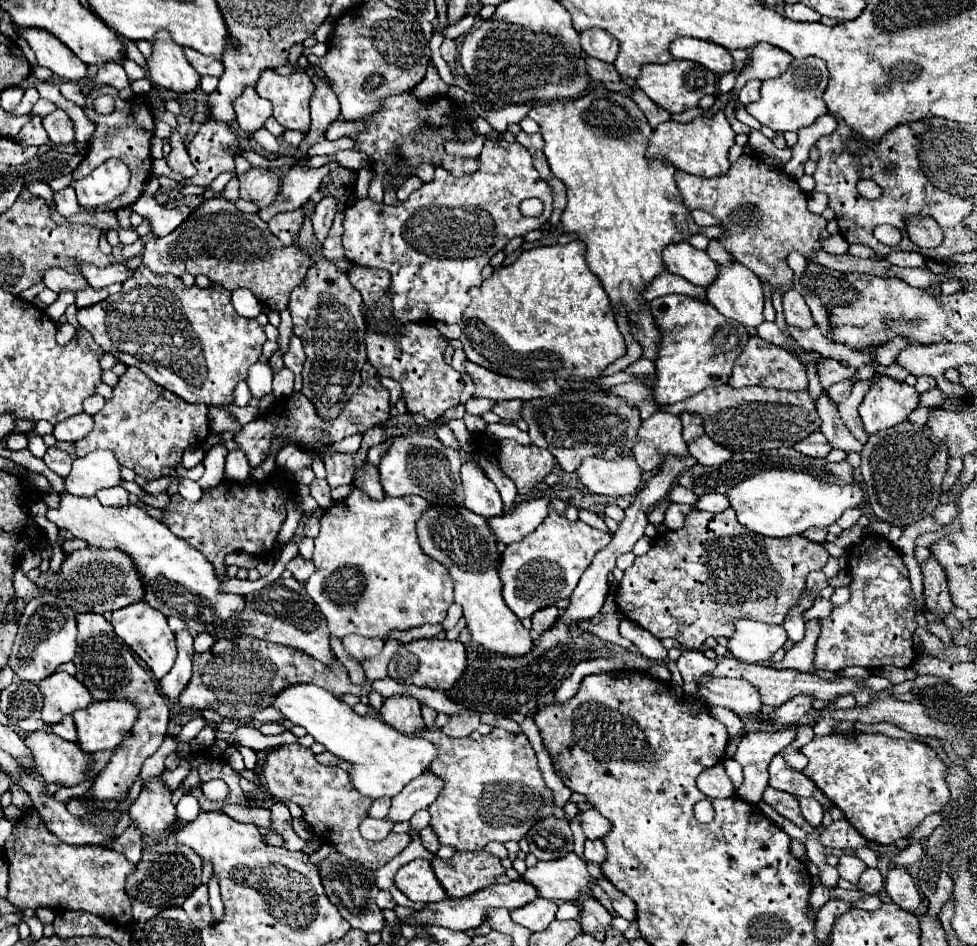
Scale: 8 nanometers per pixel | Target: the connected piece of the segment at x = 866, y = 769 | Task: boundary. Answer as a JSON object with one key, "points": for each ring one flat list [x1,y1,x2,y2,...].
{"points":[[827,734,815,736,809,744,801,748,809,758,805,766,805,776,815,782,815,786,843,810,845,818,869,840,883,846,893,844,897,838,905,838,917,830,917,826,933,812,941,812,951,798,947,784,947,766,937,758,937,754,919,740,895,740,885,734]]}

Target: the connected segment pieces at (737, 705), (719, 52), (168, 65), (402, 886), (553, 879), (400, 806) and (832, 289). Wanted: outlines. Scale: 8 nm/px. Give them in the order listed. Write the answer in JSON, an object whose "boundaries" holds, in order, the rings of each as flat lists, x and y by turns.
{"boundaries":[[[711,678,699,686,699,696,709,706,723,706,737,716,755,714,761,708,759,690,743,678]],[[681,38,671,44,673,58,679,60,693,60,703,64,715,74,725,74,733,70,733,56,727,48,721,44,713,44,709,40,697,40,697,38]],[[161,32,161,36,153,40,153,56,147,60,149,80,175,94,191,94,199,88,201,76,189,68,181,50,179,44,169,40,167,32]],[[413,860,395,874,395,886,413,902,441,902,447,898,429,860]],[[575,852,553,862,537,862,533,868,521,876,529,884,537,884,541,898,575,902,581,894,591,896,591,884,595,882,587,870,587,862,581,860]],[[429,770,423,772,413,782,409,782,401,794,397,794,393,798,387,818,393,822,409,820,417,810,429,808,441,794,443,786,445,786,445,782,437,774,433,774]],[[807,262,801,284,807,288,807,292,819,296,827,312,833,306,849,306,857,298,857,290,851,288,843,272,825,268,817,262]]]}

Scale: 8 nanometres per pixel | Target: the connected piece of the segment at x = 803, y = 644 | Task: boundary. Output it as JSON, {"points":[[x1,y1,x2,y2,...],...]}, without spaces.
{"points":[[809,620,805,624,805,638,795,644,785,658,779,663,771,663,769,666,777,670,781,669,795,669,803,670,803,672,815,672,815,646,817,646,817,638,819,638,819,620]]}

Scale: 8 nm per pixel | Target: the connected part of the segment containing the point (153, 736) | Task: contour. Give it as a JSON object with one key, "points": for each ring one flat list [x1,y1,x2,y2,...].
{"points":[[95,612,79,614,77,628,79,628,79,634,77,634,79,646,77,646,77,656,73,658,77,666,75,678,89,688,93,702,125,698,125,700,133,700,139,706,137,724,133,726,133,732,131,732,133,738,127,738,121,742,123,748,113,754,113,758,109,760,105,770,95,778,89,790,89,802,121,800,137,780,143,762,161,746,165,736,165,726,169,724,169,706,165,696,149,678,149,674,133,658,131,648,115,636,111,624,103,618,103,614,95,614]]}

